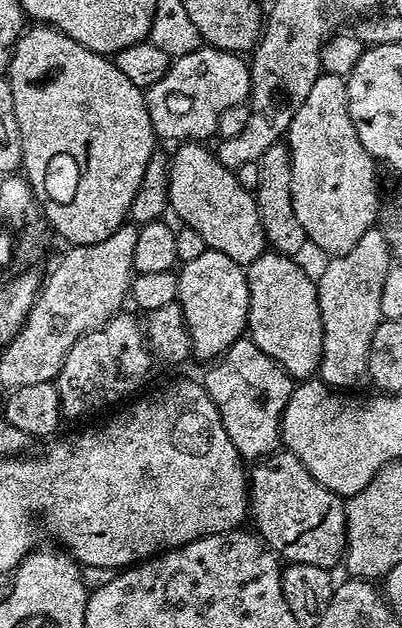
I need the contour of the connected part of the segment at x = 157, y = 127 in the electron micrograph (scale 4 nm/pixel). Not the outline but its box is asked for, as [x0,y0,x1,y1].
[145,45,251,141]

